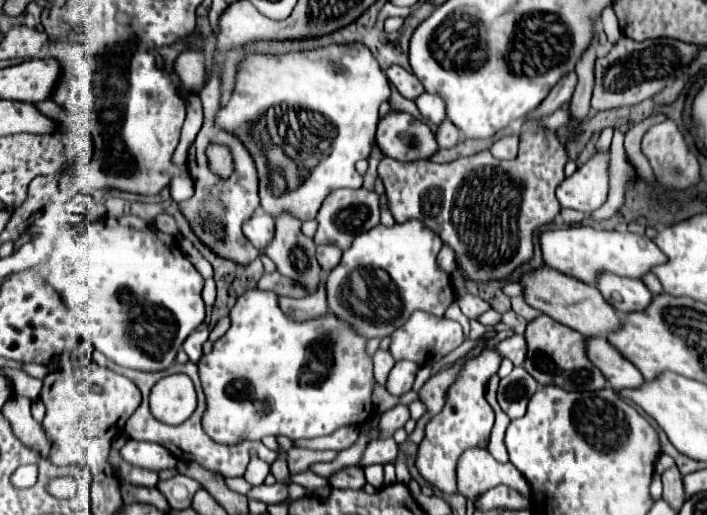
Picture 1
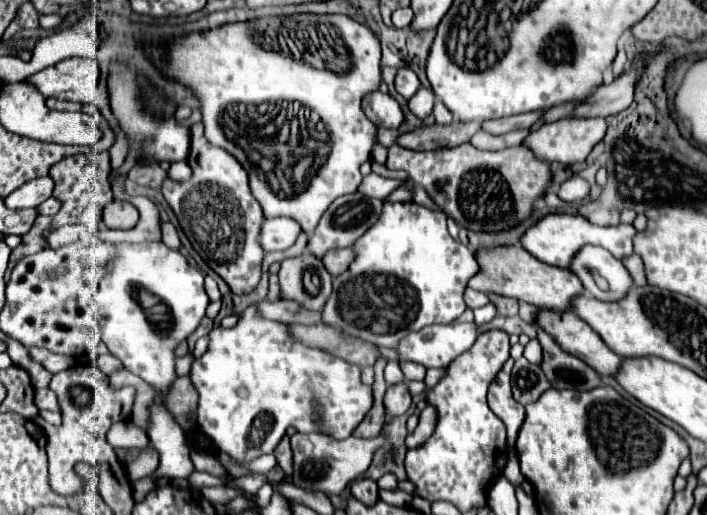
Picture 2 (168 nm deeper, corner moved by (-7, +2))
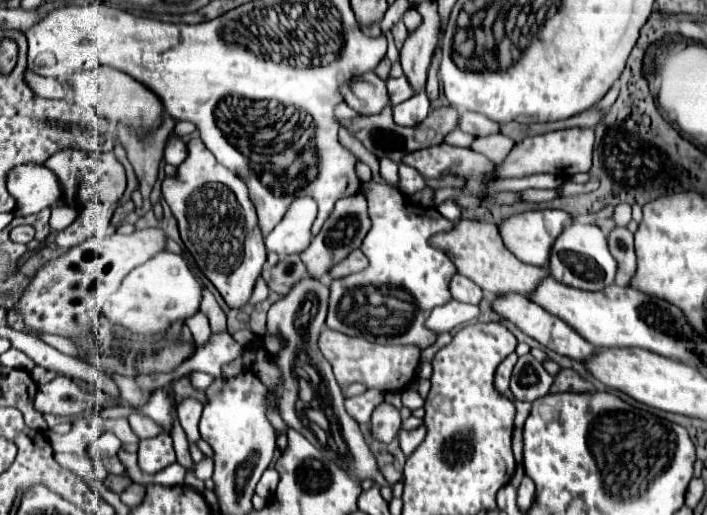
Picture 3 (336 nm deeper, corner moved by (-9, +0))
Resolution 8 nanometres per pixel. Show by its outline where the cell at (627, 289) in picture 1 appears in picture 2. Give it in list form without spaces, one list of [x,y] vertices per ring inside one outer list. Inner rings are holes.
[[[582,247],[576,253],[576,259],[572,259],[572,265],[568,265],[568,271],[572,271],[580,279],[588,295],[600,301],[618,301],[634,285],[622,261],[616,259],[610,251],[604,251],[604,247]],[[594,273],[608,281],[608,291],[598,289]]]

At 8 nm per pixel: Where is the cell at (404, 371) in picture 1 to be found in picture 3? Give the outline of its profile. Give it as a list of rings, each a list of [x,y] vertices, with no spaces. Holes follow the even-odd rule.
[[[384,401],[374,409],[372,419],[370,419],[370,431],[374,439],[382,443],[390,443],[398,435],[400,427],[402,427],[400,411],[394,405]]]

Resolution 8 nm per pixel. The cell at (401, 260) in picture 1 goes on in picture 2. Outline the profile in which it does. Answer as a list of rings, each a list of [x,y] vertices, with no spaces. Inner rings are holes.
[[[384,201],[380,219],[354,243],[354,251],[356,259],[350,265],[350,269],[338,275],[332,283],[334,285],[332,295],[322,311],[324,323],[340,327],[344,333],[360,337],[380,347],[380,345],[396,345],[404,335],[408,335],[410,331],[420,331],[426,325],[452,323],[464,313],[466,305],[462,293],[466,289],[468,279],[478,273],[478,263],[466,245],[450,237],[446,229],[446,215],[442,211],[426,209],[414,201],[408,203]]]

